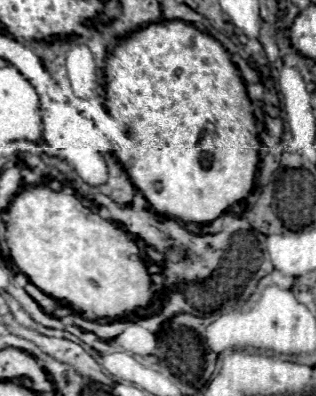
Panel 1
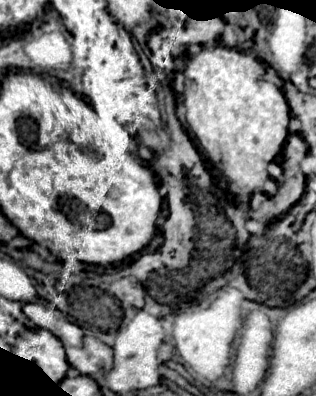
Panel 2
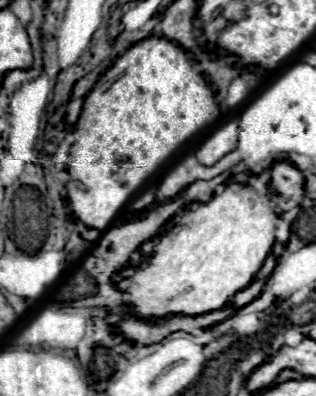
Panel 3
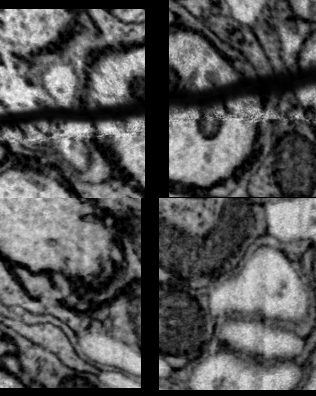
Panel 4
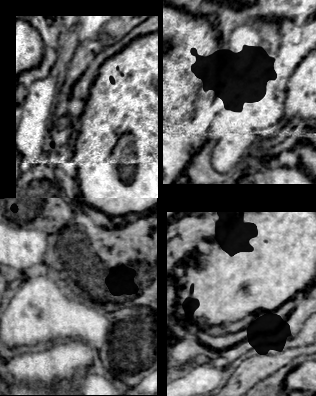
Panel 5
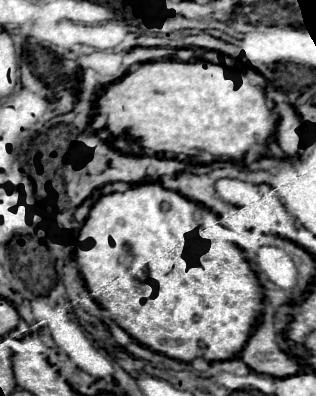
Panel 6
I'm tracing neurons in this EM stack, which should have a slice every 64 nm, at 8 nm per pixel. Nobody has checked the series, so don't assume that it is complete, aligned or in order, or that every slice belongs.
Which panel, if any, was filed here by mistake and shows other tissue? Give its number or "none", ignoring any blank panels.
none

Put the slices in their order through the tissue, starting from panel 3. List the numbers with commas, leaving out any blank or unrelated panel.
3, 6, 1, 5, 4, 2

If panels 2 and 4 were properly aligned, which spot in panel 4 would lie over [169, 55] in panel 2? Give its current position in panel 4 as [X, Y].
[7, 141]

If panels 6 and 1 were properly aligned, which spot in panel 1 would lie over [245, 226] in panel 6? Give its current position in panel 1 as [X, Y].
[94, 130]

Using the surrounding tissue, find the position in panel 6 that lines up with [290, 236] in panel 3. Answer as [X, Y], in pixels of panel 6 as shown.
[261, 77]

